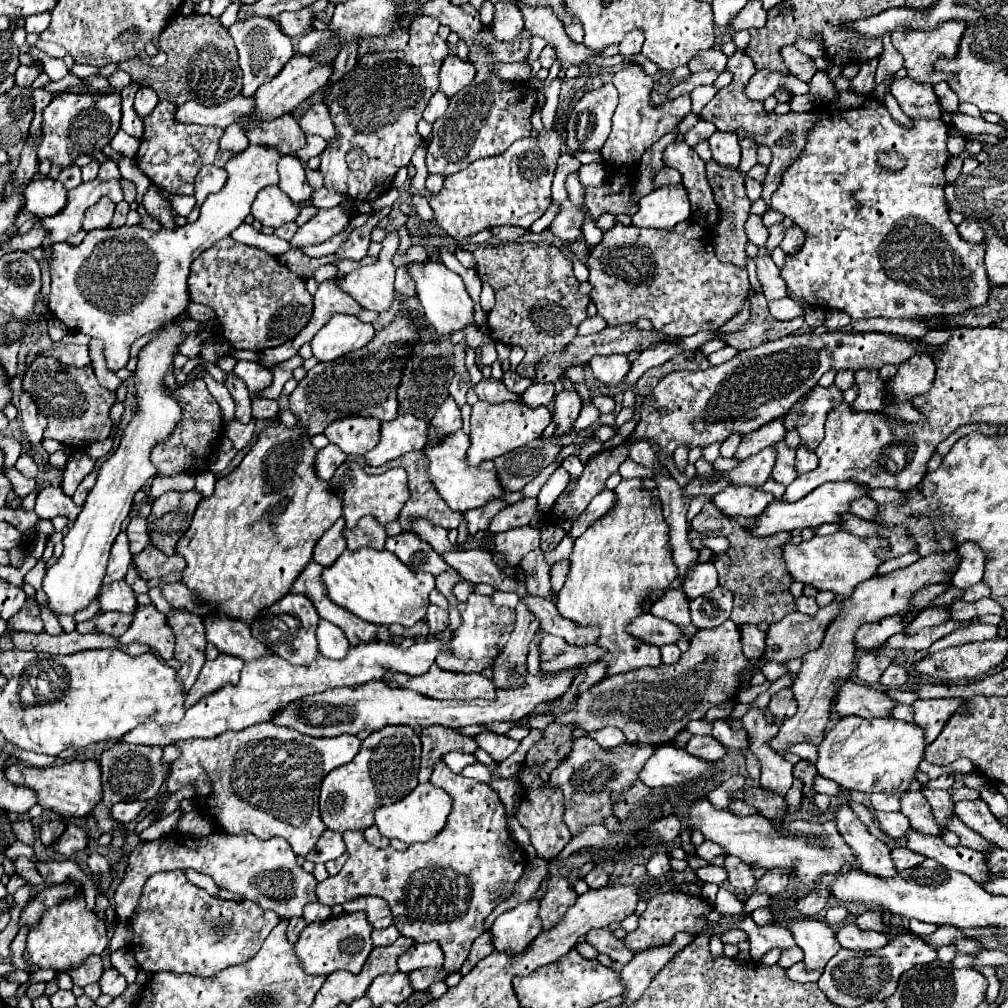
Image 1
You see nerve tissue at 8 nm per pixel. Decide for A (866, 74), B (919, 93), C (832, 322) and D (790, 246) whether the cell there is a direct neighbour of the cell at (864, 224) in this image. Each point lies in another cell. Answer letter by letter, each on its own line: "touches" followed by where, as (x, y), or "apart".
A: touches (857, 93)
B: touches (927, 118)
C: touches (842, 311)
D: touches (803, 242)

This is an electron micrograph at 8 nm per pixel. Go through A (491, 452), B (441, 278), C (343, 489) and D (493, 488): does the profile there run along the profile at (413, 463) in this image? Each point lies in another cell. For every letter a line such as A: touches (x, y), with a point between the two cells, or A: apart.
A: apart
B: apart
C: touches (406, 478)
D: touches (435, 486)

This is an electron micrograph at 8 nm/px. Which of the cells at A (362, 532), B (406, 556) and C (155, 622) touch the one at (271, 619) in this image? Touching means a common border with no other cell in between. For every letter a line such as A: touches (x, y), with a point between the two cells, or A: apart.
A: apart
B: apart
C: apart

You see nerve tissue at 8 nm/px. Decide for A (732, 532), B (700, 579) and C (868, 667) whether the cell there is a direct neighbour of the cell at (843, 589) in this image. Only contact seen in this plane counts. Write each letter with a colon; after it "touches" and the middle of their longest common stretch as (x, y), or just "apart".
A: touches (784, 562)
B: apart
C: apart

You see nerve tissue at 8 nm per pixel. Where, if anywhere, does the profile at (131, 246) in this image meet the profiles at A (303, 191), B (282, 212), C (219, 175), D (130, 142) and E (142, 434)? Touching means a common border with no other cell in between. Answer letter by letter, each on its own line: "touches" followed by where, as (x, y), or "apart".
A: touches (277, 170)
B: touches (257, 194)
C: touches (208, 195)
D: apart
E: touches (168, 323)

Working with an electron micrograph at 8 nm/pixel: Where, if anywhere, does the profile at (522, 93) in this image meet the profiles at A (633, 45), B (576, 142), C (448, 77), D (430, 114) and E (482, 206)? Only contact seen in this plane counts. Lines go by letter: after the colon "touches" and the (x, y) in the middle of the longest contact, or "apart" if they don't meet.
A: apart
B: apart
C: touches (469, 82)
D: touches (444, 111)
E: touches (504, 151)

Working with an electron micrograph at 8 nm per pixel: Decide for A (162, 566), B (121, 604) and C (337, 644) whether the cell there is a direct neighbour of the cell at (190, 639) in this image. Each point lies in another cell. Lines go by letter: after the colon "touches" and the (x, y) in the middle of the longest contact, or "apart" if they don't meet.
A: apart
B: apart
C: apart

